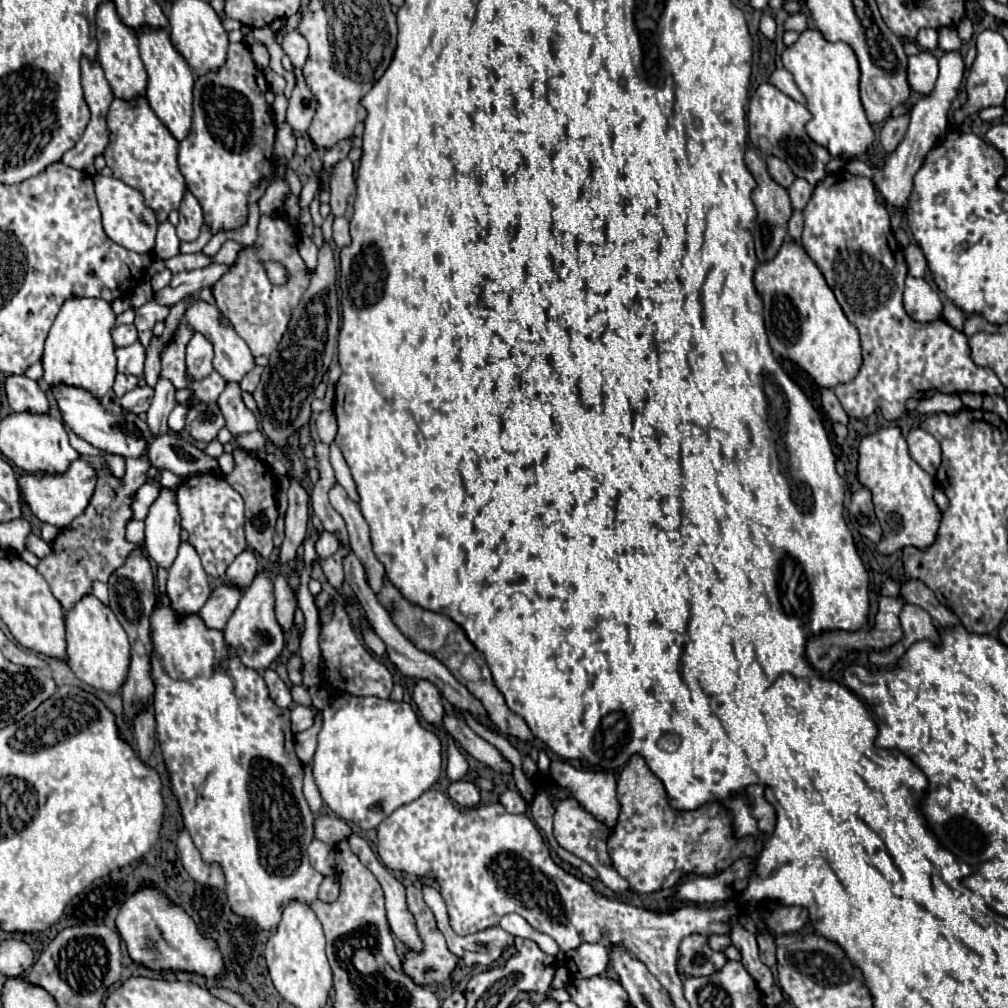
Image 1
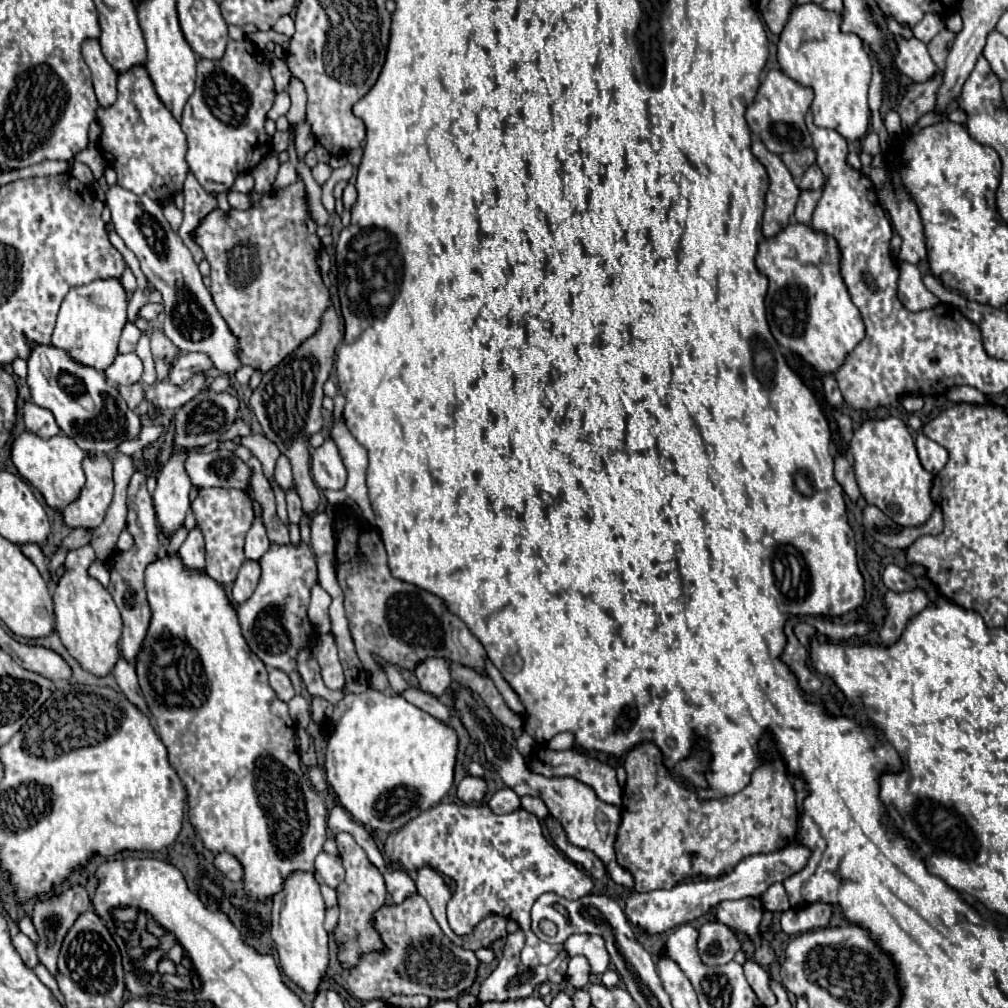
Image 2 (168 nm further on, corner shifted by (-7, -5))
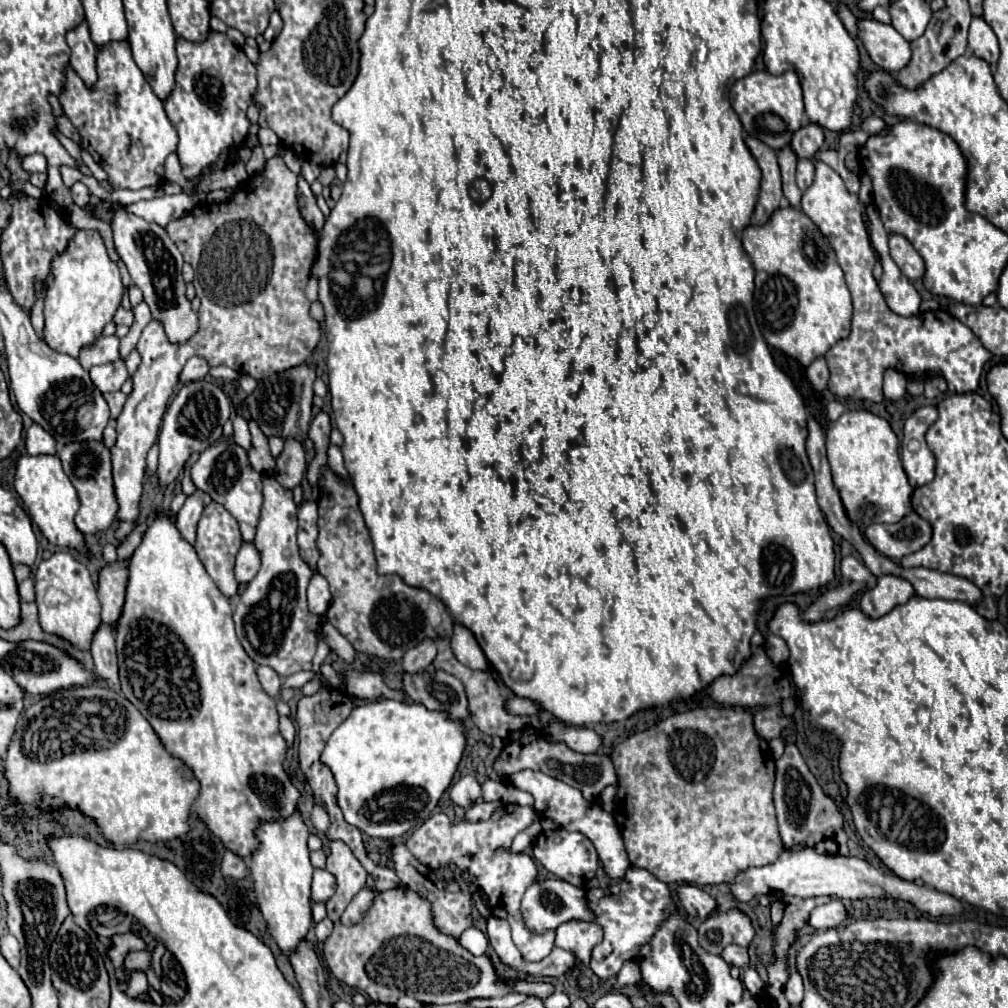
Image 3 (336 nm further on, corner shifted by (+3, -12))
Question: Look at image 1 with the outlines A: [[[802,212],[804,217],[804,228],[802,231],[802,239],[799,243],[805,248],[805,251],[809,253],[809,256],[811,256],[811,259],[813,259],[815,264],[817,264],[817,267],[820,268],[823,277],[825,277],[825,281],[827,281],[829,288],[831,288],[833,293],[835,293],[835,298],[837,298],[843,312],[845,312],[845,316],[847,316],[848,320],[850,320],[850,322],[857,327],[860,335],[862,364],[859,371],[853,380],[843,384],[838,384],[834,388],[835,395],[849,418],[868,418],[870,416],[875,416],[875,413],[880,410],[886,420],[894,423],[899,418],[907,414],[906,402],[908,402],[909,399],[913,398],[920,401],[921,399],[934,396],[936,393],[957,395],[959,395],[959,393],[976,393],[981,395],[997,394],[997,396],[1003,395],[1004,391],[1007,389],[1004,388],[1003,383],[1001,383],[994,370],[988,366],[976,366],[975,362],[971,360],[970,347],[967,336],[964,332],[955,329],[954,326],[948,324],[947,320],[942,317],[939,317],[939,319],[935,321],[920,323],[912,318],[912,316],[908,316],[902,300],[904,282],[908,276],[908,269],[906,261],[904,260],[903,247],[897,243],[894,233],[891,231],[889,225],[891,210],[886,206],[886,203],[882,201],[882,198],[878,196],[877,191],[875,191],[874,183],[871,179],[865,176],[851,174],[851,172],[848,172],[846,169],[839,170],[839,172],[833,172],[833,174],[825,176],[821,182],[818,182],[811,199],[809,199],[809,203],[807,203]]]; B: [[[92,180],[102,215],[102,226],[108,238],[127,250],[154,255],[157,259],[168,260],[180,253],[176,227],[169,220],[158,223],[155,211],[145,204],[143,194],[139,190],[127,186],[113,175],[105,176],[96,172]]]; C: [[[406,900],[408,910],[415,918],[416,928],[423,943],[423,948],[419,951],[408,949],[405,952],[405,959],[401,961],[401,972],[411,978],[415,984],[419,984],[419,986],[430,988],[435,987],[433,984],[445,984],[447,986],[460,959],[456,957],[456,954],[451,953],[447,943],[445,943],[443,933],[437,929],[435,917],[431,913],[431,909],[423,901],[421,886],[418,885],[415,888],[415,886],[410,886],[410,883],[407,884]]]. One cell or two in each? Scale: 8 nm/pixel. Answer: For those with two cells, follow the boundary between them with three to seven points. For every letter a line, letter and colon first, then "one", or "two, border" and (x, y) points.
A: one
B: two, border (159, 223), (155, 235), (154, 254)
C: one

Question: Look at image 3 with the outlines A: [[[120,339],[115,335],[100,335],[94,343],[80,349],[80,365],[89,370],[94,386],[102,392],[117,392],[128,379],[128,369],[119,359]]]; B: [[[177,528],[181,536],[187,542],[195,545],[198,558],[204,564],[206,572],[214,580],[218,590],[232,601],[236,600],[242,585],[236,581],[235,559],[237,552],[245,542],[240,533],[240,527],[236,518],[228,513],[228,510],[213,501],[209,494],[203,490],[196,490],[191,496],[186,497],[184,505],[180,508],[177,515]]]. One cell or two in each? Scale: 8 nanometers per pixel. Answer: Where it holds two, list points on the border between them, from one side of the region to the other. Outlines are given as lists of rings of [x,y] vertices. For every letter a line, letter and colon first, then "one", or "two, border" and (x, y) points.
A: two, border (119, 359), (93, 365), (88, 369)
B: two, border (212, 501), (203, 508), (197, 521), (195, 544)

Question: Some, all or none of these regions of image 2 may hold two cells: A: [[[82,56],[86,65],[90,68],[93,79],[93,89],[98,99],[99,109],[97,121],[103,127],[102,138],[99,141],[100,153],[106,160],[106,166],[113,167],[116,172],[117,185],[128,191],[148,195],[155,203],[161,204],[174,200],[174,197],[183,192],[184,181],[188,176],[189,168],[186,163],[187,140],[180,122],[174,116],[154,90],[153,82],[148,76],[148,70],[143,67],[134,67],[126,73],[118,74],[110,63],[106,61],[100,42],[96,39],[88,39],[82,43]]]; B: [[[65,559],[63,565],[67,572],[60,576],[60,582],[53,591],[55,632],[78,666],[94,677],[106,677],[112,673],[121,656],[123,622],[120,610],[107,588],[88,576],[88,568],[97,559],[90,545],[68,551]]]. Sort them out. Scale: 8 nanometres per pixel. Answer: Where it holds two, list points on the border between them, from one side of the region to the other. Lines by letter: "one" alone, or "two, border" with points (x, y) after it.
A: two, border (119, 74), (117, 76), (117, 95), (115, 100), (105, 108), (99, 107)
B: one

